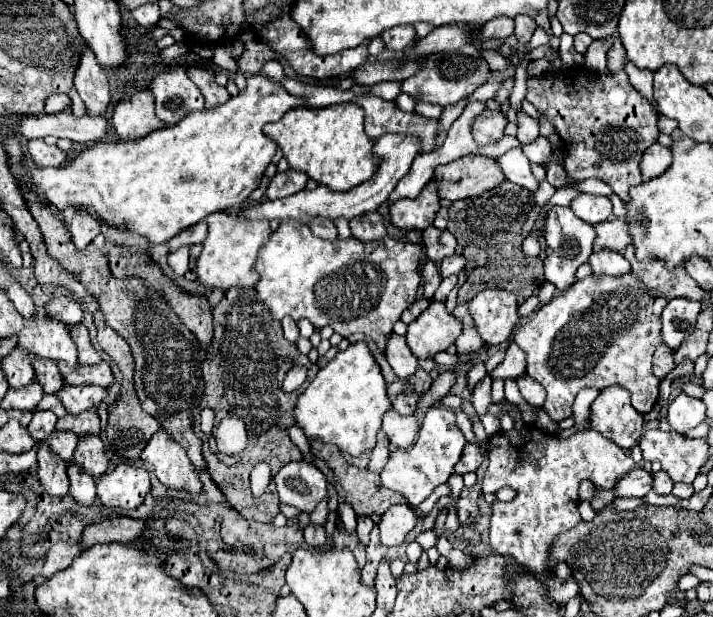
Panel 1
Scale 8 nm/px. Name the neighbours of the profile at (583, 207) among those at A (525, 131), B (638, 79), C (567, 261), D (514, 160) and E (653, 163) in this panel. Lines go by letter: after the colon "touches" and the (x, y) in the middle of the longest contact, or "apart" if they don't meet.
A: apart
B: apart
C: touches (579, 217)
D: apart
E: apart

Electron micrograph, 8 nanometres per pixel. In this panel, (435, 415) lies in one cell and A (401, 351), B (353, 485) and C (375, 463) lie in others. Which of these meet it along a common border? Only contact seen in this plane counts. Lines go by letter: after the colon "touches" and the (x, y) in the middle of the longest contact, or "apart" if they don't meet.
A: apart
B: touches (400, 494)
C: touches (385, 463)

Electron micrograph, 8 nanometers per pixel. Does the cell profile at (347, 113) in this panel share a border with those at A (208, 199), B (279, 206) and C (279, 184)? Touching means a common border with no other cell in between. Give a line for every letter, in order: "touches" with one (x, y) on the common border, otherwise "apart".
A: touches (277, 120)
B: touches (362, 182)
C: touches (300, 171)

